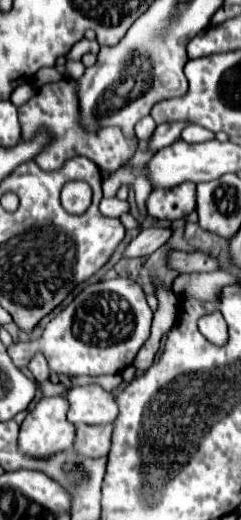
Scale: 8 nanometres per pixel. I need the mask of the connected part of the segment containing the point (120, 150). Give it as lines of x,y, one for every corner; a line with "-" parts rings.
61,79
57,83
47,83
43,85
37,95
33,95
25,105
19,107
19,123
21,123
21,139
33,139
41,127
45,131
51,131
53,139
49,145
41,149
41,155
35,155
33,161
43,169
43,171
55,171
61,169
63,163
75,155
89,157
95,161
103,171
117,171
123,167
135,153
139,139
137,137
125,137
125,133
119,127
107,127
99,131
85,131
81,125
81,113
79,113
79,95
77,95
77,81
71,79

